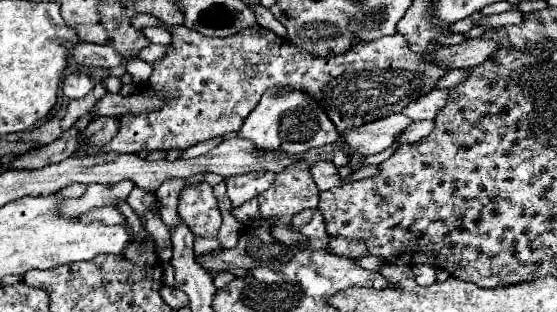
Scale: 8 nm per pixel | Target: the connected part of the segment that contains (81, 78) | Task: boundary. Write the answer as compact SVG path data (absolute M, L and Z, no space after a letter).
M74 72L74 74L68 74L62 82L62 90L68 98L82 98L86 96L90 90L94 88L94 80L88 78L86 74L80 74L80 72Z

